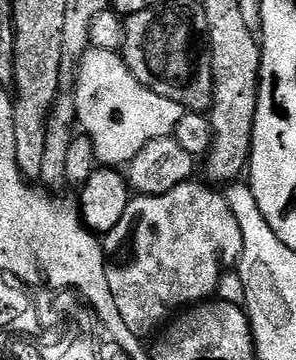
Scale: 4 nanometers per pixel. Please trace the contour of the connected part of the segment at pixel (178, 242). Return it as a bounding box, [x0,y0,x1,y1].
[103,181,243,337]

